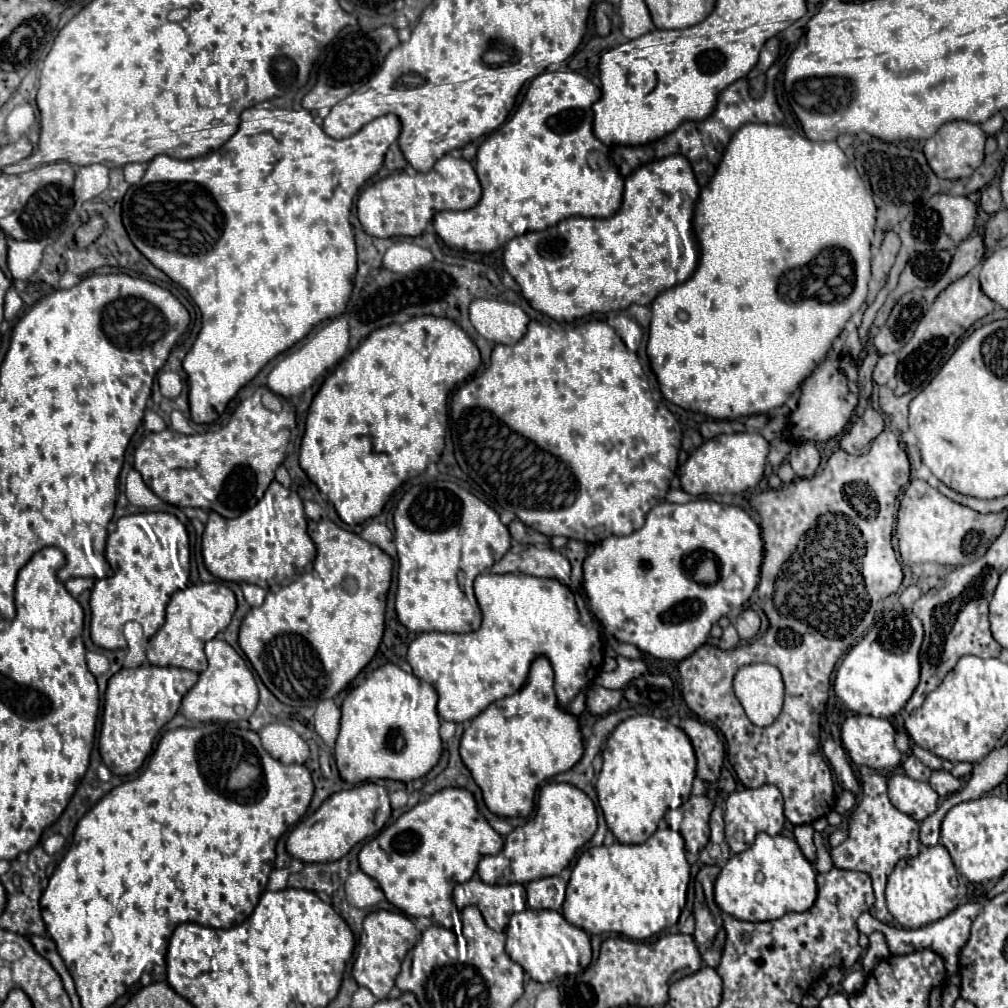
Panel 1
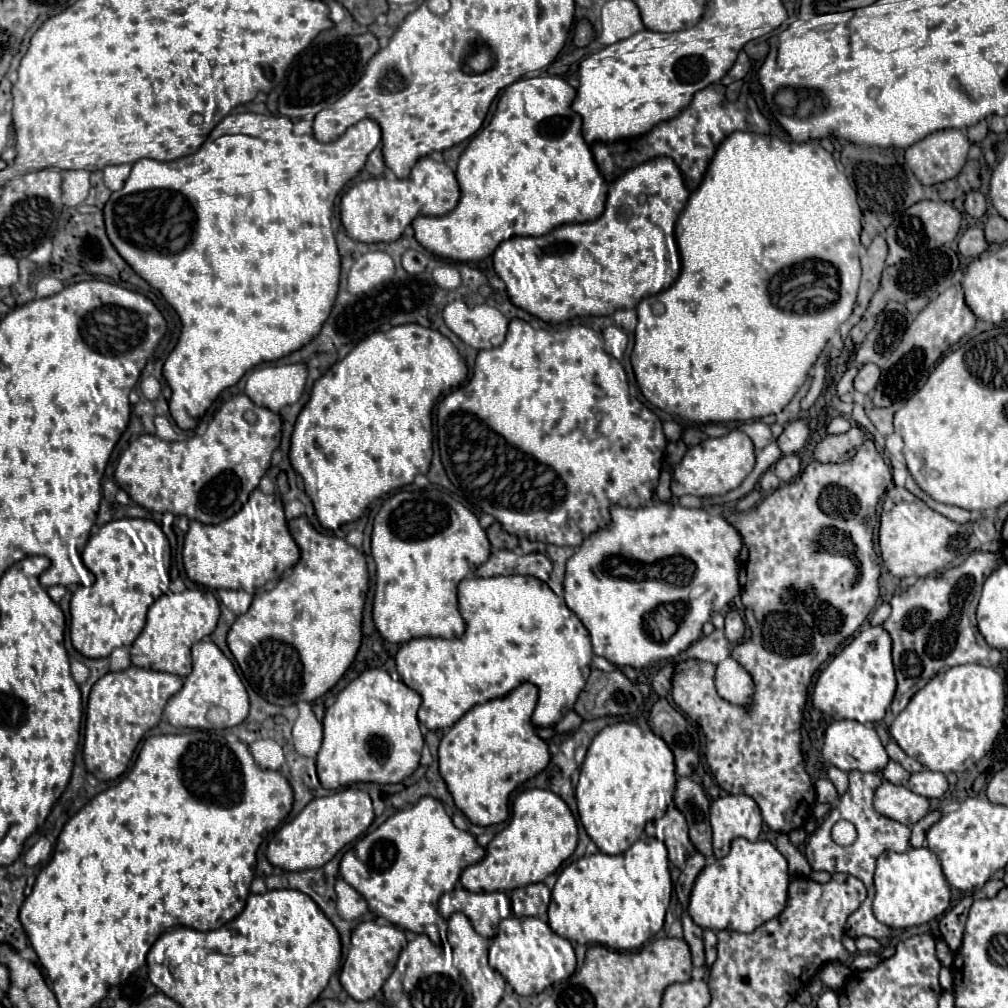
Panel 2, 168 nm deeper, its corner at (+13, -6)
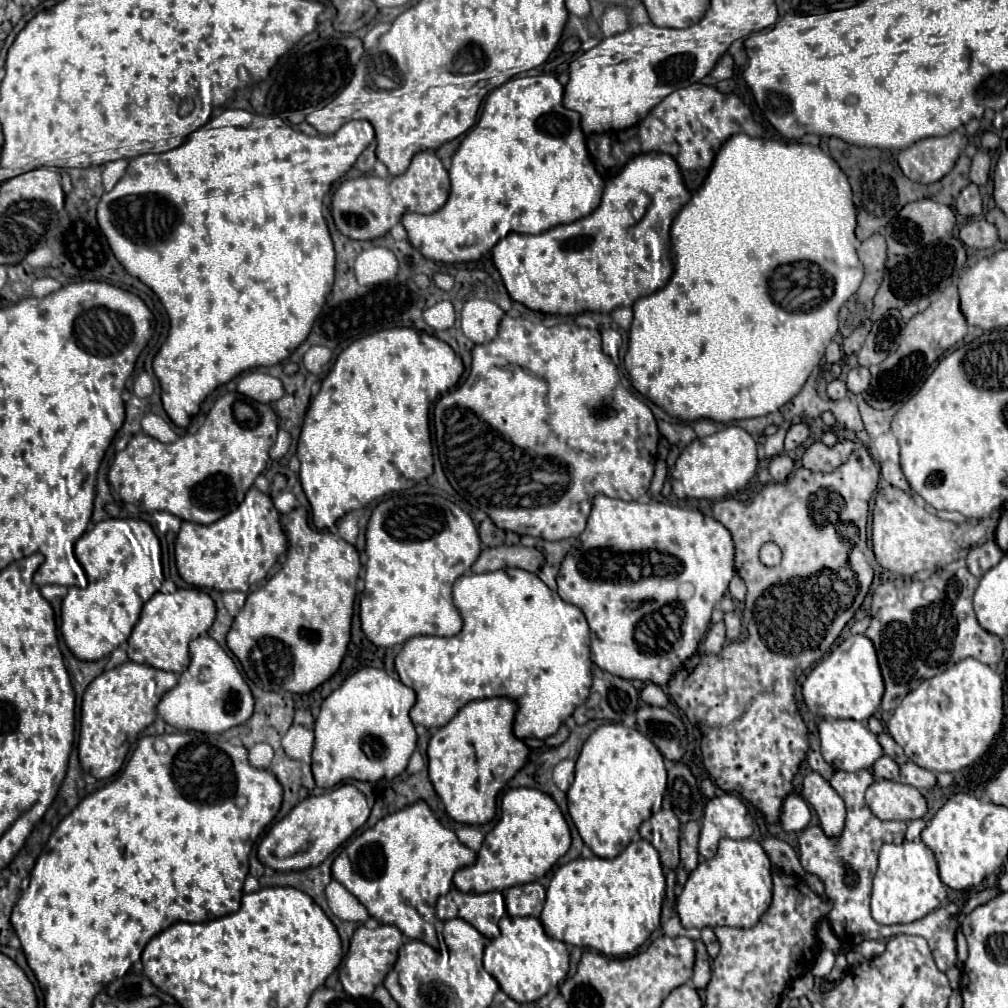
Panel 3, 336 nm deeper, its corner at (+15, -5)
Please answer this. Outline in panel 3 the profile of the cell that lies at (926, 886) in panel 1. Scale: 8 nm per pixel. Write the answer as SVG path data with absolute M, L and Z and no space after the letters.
M924 842L884 844L872 886L872 916L878 924L908 924L924 918L946 902L946 886L938 876L938 864Z

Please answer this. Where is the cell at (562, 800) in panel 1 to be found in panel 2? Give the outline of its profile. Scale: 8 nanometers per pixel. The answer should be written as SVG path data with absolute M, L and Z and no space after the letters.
M546 789L522 791L512 803L510 823L488 843L486 857L462 871L460 883L468 891L510 891L544 881L576 849L578 827L568 805Z

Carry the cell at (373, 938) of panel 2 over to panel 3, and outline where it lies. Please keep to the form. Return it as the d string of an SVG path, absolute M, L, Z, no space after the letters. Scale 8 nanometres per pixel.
M380 924L378 928L370 930L366 926L360 926L352 940L348 954L344 958L344 964L340 966L340 982L344 986L344 992L358 998L358 996L372 996L374 988L382 984L386 974L392 970L392 964L396 962L398 948L404 943L404 936L396 926Z

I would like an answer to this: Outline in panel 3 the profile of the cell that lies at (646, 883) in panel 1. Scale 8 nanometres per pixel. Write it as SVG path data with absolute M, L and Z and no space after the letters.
M648 840L630 842L616 858L576 858L556 870L546 888L540 922L548 936L569 946L594 948L606 956L638 950L660 924L666 880L658 850Z

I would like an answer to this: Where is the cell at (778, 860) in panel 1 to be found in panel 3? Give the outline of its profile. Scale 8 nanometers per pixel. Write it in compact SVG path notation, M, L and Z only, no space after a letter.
M722 838L718 852L710 860L702 860L698 868L688 876L684 890L678 898L676 910L684 924L684 928L716 928L716 926L734 926L734 928L752 928L764 910L772 904L772 860L760 842L748 840L732 840Z

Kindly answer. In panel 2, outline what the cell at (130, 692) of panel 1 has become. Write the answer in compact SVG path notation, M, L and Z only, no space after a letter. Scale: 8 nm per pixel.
M130 665L126 671L106 673L100 677L88 697L86 731L84 731L84 763L86 769L100 781L118 779L148 729L156 727L166 701L178 693L182 677Z

